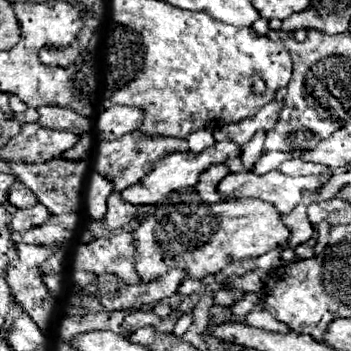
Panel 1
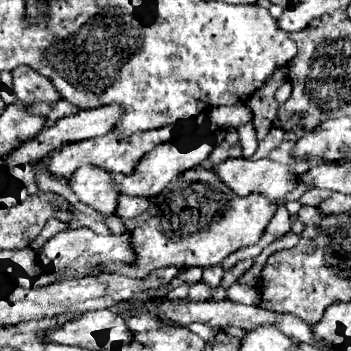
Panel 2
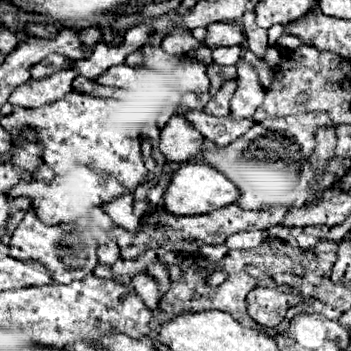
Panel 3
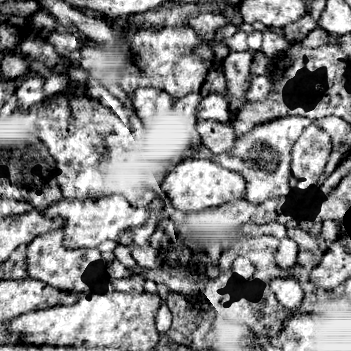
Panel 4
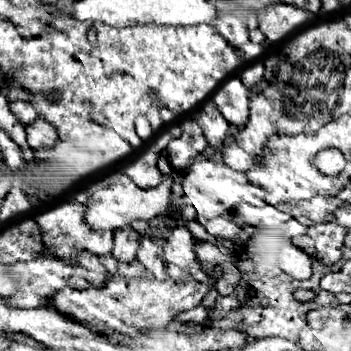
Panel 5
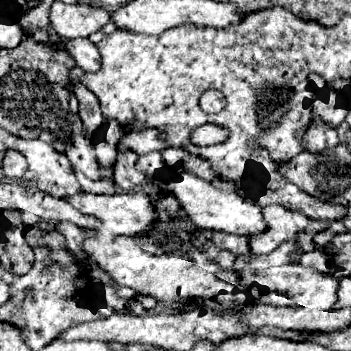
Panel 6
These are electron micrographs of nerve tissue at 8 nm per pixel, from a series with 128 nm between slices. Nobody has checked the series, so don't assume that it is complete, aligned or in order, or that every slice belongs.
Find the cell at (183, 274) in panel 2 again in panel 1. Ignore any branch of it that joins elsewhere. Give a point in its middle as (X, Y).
(190, 287)

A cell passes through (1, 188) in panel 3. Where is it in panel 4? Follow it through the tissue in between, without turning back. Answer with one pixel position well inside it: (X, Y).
(2, 206)

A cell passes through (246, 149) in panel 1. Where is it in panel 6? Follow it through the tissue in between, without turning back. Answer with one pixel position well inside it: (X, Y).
(89, 112)

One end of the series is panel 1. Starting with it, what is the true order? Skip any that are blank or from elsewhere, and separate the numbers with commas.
1, 2, 6, 5, 4, 3

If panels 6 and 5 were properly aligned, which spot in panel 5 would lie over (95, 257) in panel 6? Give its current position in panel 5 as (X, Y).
(235, 245)

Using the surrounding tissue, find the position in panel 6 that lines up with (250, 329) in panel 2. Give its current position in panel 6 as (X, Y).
(84, 344)

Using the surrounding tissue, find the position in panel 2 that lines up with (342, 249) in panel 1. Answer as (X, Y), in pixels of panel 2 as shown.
(342, 231)

